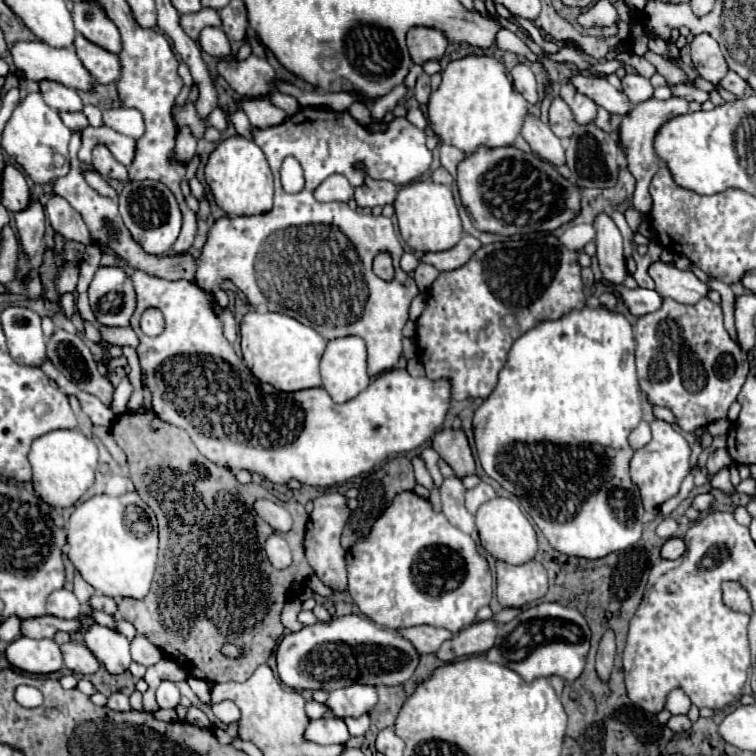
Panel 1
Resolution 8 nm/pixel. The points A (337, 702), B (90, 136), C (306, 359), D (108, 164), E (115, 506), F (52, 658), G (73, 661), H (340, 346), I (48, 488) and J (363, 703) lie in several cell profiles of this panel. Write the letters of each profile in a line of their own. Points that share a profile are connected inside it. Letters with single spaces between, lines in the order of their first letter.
A J
B
C
D
E
F
G
H
I

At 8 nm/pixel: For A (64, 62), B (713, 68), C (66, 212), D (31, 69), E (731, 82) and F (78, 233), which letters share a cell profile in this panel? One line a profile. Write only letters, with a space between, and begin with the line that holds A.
A D
B
C F
E

